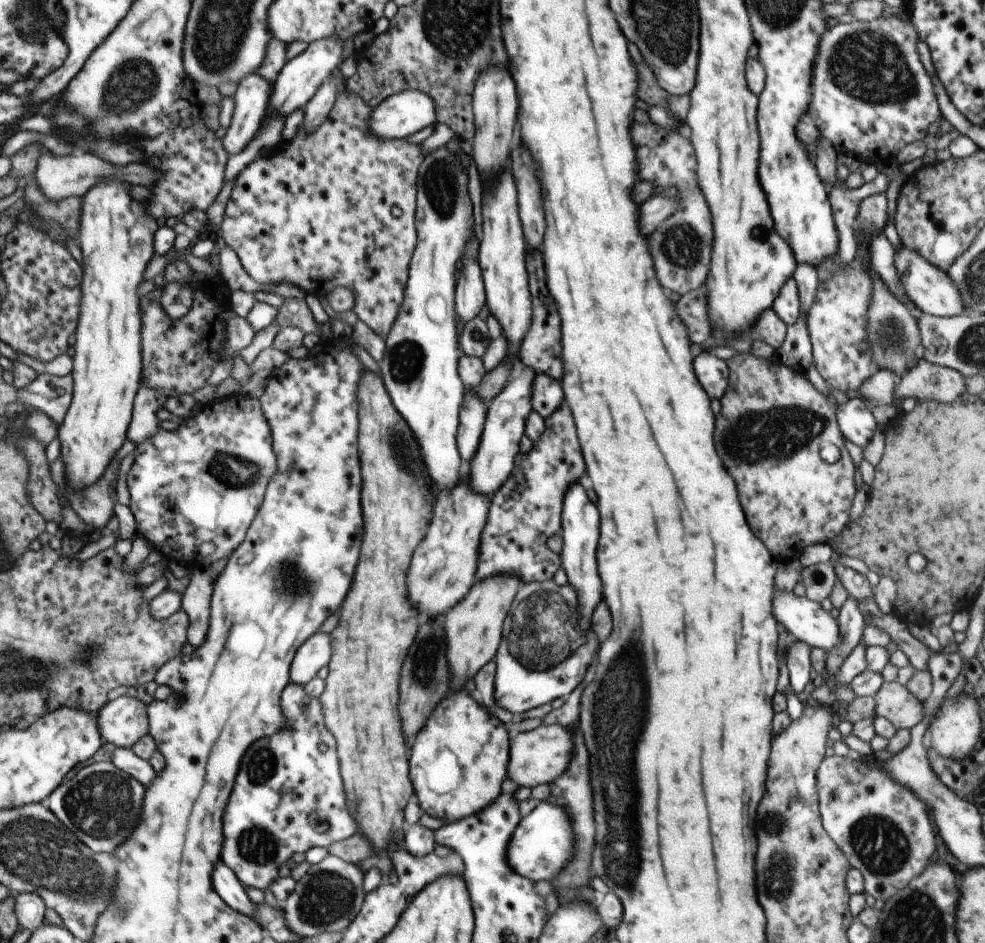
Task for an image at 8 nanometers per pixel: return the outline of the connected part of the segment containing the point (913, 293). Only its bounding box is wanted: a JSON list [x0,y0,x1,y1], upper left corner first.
[894,246,966,317]

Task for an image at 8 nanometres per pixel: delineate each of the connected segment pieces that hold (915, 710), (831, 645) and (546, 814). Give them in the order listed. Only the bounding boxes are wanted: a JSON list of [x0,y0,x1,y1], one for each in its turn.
[[874,681,924,730],[774,588,842,654],[506,802,574,883]]

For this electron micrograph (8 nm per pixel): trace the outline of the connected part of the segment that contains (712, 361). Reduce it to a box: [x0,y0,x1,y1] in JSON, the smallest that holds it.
[694,350,729,400]

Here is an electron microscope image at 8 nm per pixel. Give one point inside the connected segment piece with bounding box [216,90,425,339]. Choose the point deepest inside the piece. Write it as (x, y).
(336, 208)

